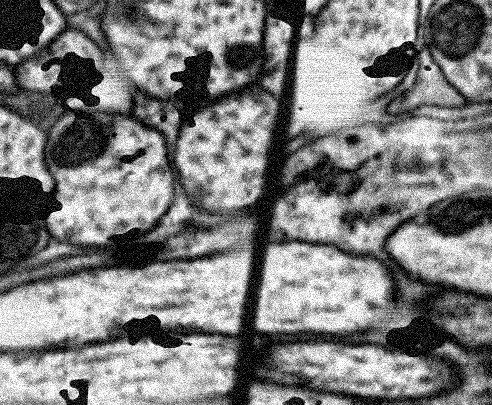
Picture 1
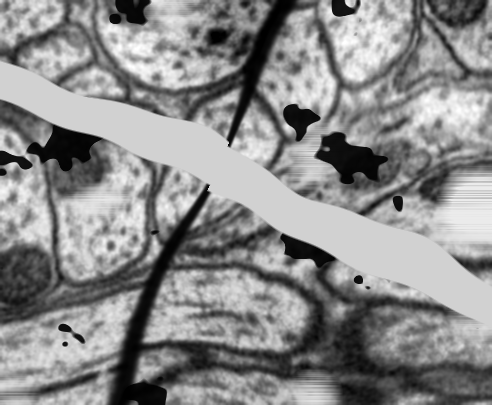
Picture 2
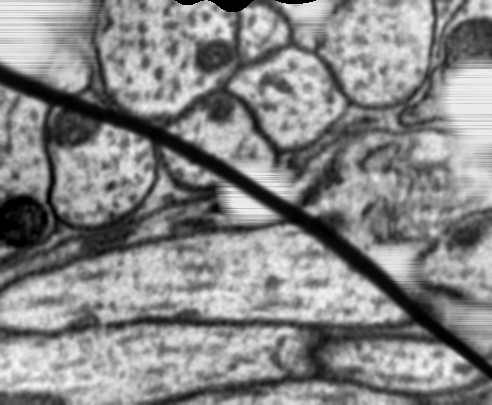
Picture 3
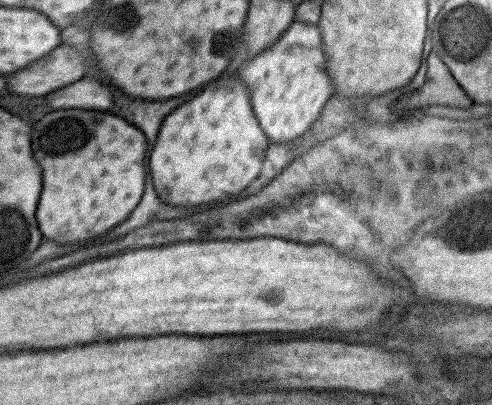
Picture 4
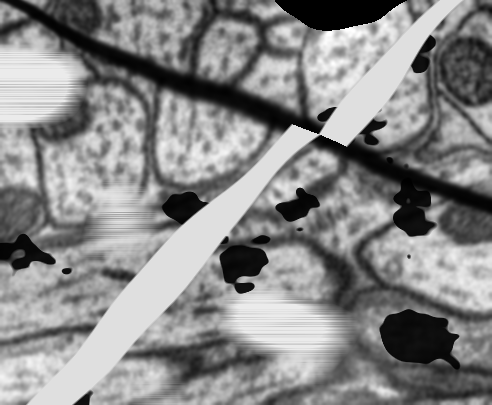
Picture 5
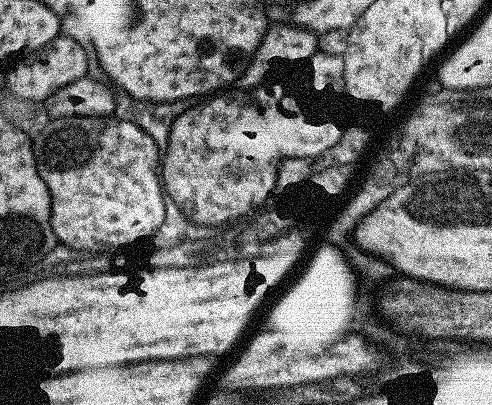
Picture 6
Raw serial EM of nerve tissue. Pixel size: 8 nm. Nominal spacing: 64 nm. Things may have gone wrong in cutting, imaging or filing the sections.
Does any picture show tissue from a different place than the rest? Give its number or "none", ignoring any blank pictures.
none

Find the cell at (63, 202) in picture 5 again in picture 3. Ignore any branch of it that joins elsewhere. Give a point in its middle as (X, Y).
(103, 167)

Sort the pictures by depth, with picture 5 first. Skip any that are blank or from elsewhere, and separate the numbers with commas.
5, 2, 6, 4, 1, 3

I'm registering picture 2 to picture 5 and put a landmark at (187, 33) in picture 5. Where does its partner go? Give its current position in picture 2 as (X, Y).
(251, 28)

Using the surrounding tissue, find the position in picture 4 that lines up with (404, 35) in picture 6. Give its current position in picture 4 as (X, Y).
(380, 18)

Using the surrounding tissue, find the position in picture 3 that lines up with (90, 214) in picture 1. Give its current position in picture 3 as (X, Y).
(88, 197)

